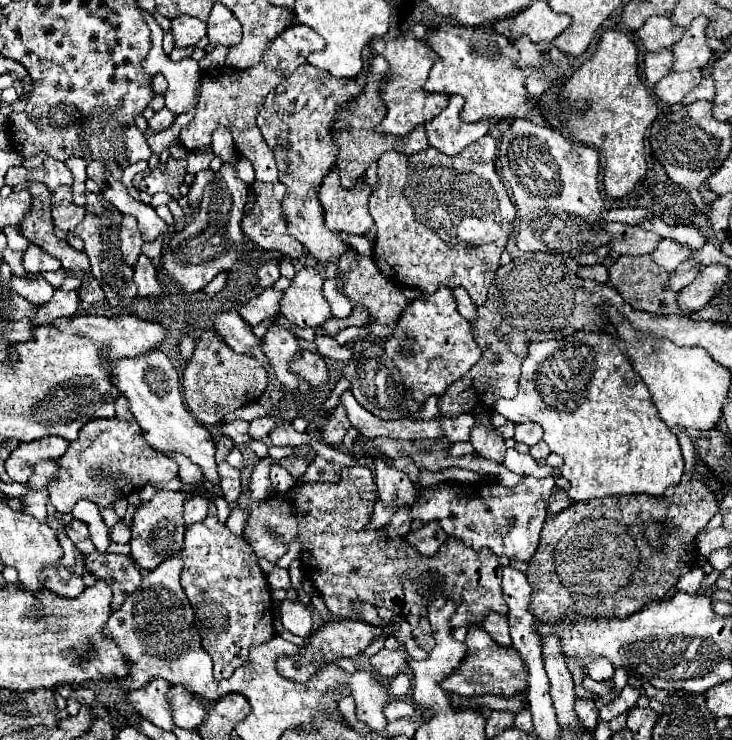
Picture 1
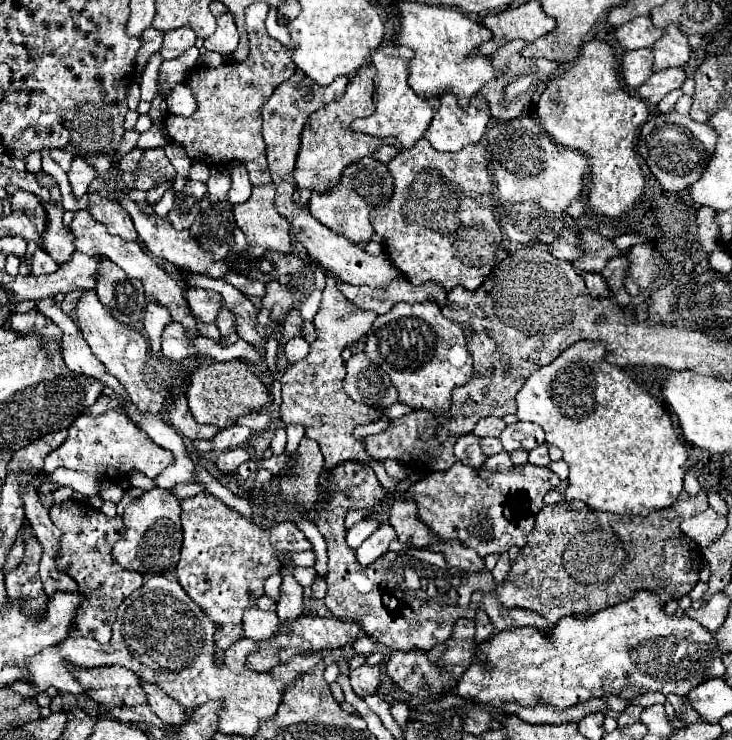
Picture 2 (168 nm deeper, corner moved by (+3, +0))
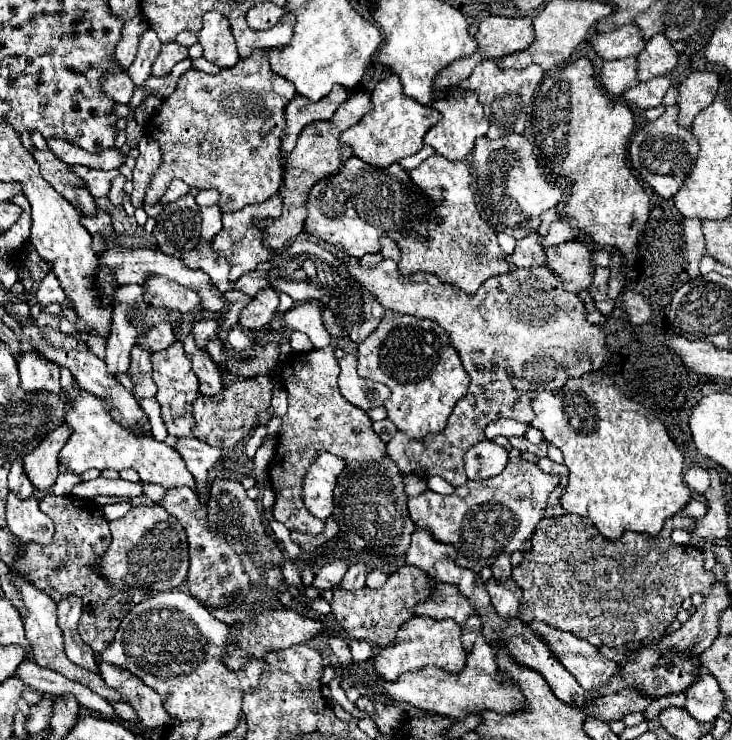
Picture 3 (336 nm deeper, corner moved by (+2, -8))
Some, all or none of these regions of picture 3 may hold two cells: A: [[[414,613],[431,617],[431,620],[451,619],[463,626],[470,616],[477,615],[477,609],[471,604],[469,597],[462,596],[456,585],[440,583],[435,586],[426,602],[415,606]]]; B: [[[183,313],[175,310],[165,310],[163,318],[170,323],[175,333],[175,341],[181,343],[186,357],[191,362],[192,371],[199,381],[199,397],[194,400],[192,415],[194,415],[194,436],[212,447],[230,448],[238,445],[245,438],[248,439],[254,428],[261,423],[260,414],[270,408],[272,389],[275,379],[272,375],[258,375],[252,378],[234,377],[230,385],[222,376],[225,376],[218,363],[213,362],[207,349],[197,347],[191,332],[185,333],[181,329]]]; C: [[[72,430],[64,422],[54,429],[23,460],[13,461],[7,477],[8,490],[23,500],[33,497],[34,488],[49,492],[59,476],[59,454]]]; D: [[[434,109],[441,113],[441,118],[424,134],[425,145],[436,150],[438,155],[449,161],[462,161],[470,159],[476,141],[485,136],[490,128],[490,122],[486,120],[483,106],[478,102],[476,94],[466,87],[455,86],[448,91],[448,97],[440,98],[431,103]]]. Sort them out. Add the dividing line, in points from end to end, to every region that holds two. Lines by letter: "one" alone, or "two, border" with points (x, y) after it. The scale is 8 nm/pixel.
A: one
B: two, border (224, 382), (217, 393), (209, 395), (199, 394)
C: two, border (23, 460), (23, 473), (35, 487)
D: one

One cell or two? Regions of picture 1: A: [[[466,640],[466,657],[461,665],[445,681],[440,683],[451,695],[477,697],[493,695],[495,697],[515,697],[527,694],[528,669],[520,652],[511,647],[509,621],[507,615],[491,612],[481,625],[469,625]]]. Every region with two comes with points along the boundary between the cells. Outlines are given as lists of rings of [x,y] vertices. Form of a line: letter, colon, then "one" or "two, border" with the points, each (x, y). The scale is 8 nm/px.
A: two, border (481, 625), (496, 642), (503, 646), (510, 646)

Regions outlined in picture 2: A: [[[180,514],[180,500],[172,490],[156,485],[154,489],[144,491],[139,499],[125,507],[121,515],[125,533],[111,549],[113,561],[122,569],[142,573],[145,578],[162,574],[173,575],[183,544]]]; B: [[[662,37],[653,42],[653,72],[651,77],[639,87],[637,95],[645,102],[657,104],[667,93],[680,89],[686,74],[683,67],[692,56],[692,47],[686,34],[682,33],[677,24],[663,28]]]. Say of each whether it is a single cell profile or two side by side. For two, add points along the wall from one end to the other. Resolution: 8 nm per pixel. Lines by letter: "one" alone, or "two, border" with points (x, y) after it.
A: one
B: two, border (682, 68), (680, 66), (668, 66), (653, 71)

